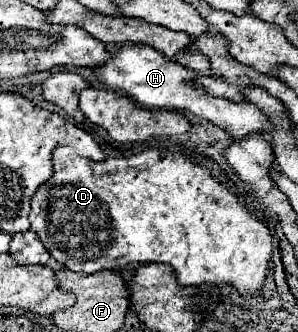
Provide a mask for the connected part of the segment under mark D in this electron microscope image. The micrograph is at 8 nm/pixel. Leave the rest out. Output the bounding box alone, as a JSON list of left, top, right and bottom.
[29,146,273,298]

